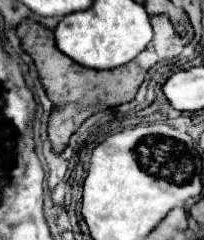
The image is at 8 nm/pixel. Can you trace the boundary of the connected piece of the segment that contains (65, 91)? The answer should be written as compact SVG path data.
M154 16L152 28L154 28L152 42L148 44L148 48L144 52L140 52L140 56L136 56L136 60L132 64L124 64L114 70L88 70L88 68L72 62L68 56L64 56L56 48L54 32L48 30L46 26L32 22L32 20L24 20L18 24L16 34L22 42L22 50L32 56L34 66L38 70L38 78L46 90L46 96L54 104L50 120L48 120L48 138L50 138L54 154L60 154L66 148L70 136L78 130L78 126L86 118L90 118L92 114L102 112L106 108L130 102L136 96L140 84L144 82L148 68L152 68L160 60L170 60L170 58L182 54L184 40L176 34L176 30L172 28L172 24L166 16Z

